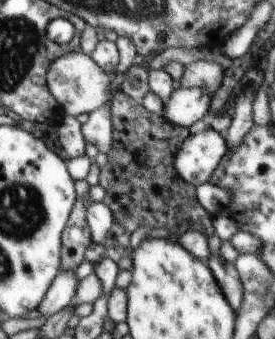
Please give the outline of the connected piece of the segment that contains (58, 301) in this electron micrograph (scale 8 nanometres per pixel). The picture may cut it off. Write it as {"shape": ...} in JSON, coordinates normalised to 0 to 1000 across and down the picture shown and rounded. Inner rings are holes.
{"shape":[[[265,794],[218,796],[185,844],[178,844],[149,900],[135,909],[149,929],[185,935],[258,900],[291,832],[280,826],[269,799]]]}

